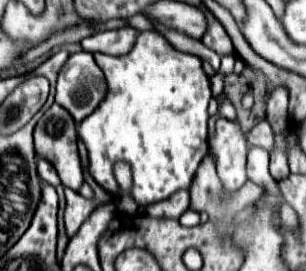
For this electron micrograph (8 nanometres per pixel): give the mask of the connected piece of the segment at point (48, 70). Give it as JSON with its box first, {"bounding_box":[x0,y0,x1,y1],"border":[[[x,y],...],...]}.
{"bounding_box":[33,51,69,109],"border":[[[59,51],[59,53],[55,53],[53,57],[49,57],[45,63],[41,63],[41,65],[33,71],[33,75],[43,75],[43,77],[47,77],[47,79],[51,81],[51,95],[49,95],[49,101],[47,101],[45,109],[53,103],[53,95],[55,95],[55,79],[57,79],[59,69],[61,69],[63,63],[67,61],[67,57],[69,57],[67,51]]]}

